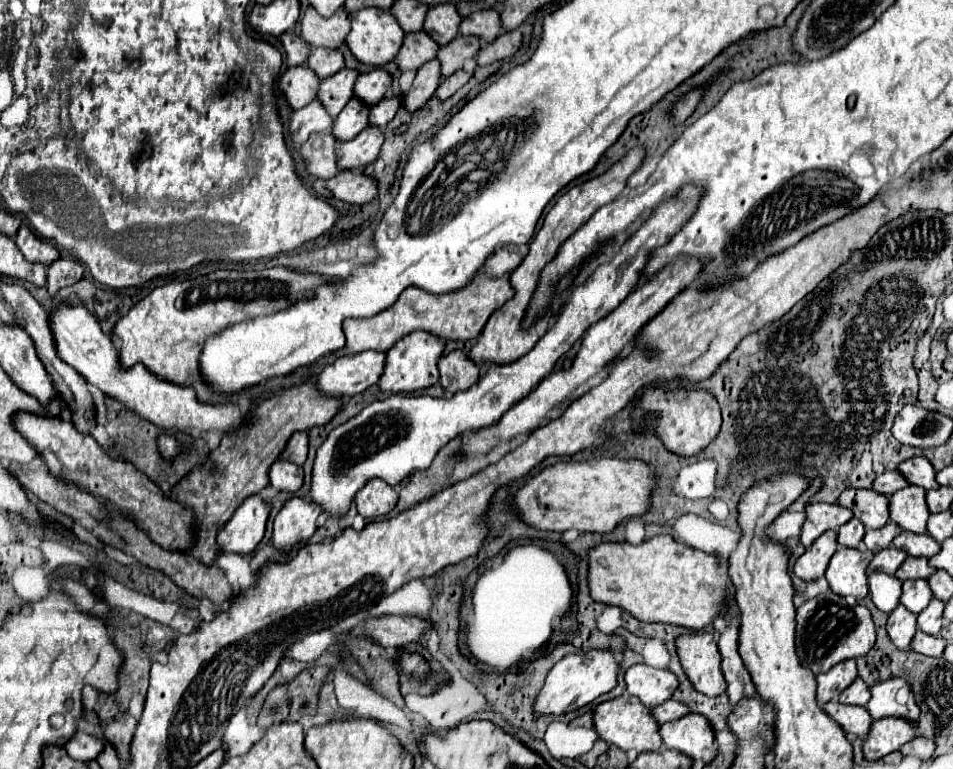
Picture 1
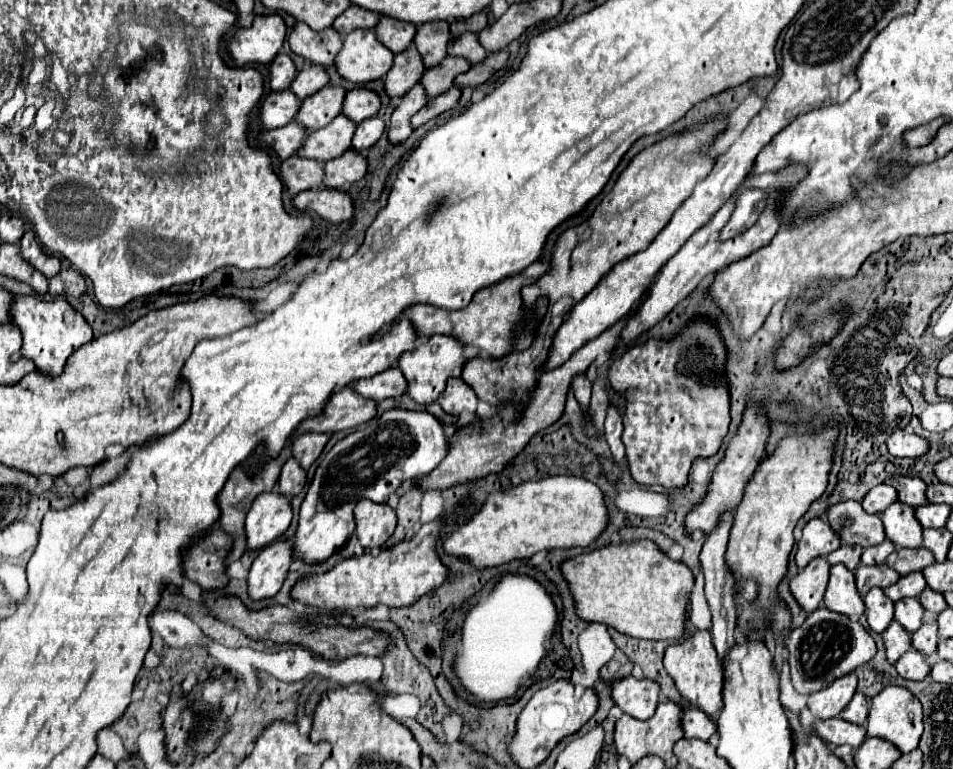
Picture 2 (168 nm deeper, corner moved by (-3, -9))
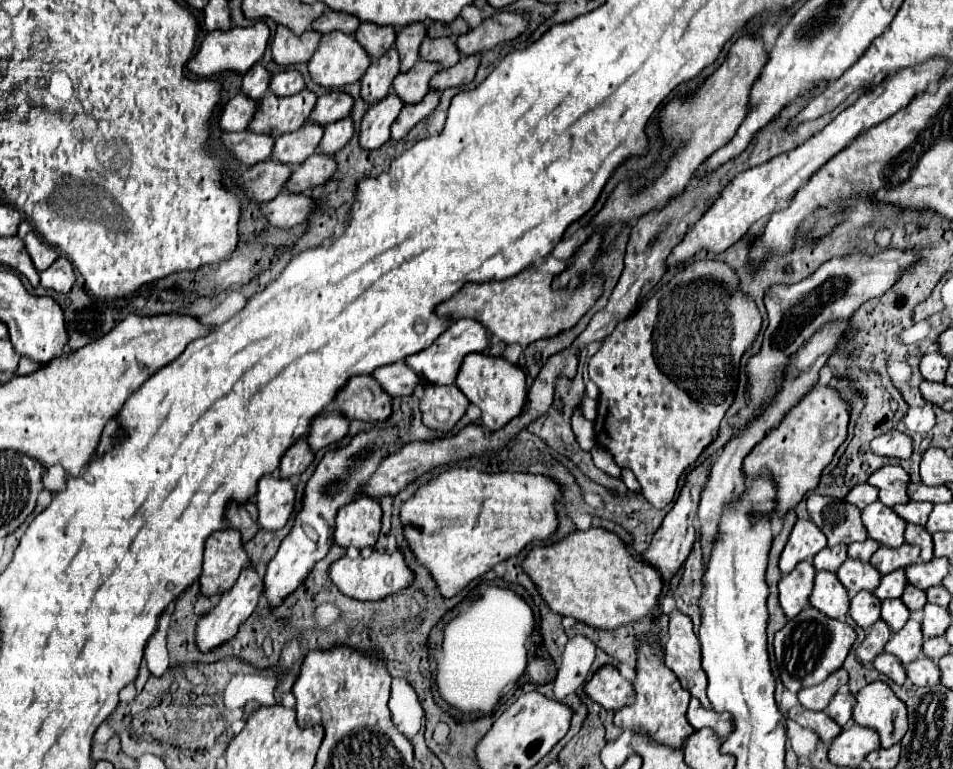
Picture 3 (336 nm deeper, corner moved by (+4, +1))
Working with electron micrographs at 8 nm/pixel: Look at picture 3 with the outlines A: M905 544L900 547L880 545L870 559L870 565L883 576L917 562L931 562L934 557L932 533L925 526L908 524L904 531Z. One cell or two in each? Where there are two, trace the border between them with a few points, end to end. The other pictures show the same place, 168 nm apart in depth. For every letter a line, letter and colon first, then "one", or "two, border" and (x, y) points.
A: two, border (906, 542), (910, 542), (919, 548), (920, 561)

